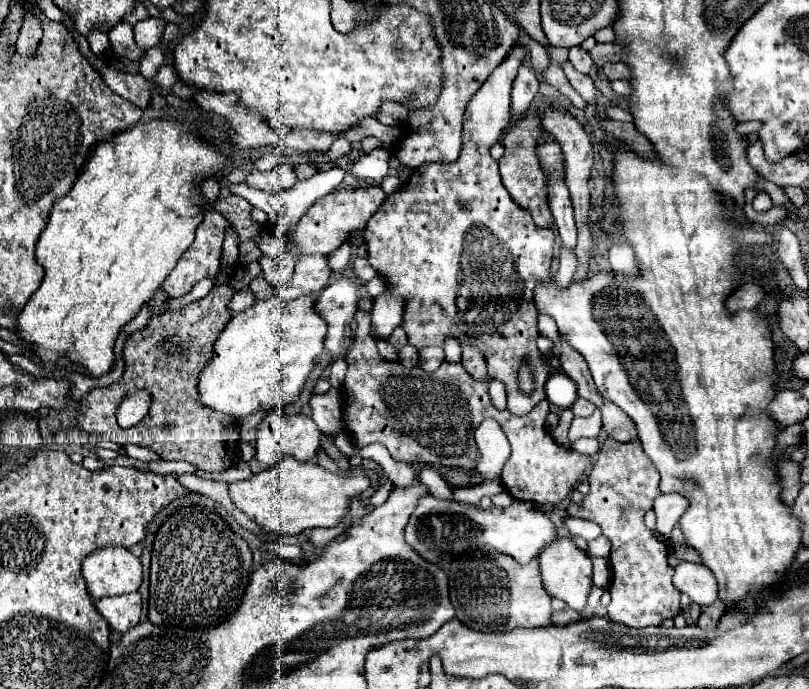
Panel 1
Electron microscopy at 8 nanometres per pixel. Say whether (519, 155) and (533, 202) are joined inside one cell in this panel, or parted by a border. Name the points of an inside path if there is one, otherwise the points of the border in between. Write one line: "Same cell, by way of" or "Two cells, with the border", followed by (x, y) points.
Same cell, by way of (533, 165), (540, 181), (540, 200)

